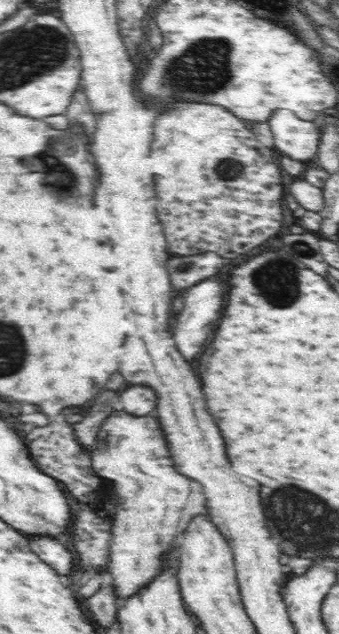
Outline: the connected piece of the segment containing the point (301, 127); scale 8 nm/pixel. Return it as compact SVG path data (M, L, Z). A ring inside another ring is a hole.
M275 110L267 122L274 138L275 151L299 162L316 160L321 140L320 128L313 121L297 118L291 110Z

